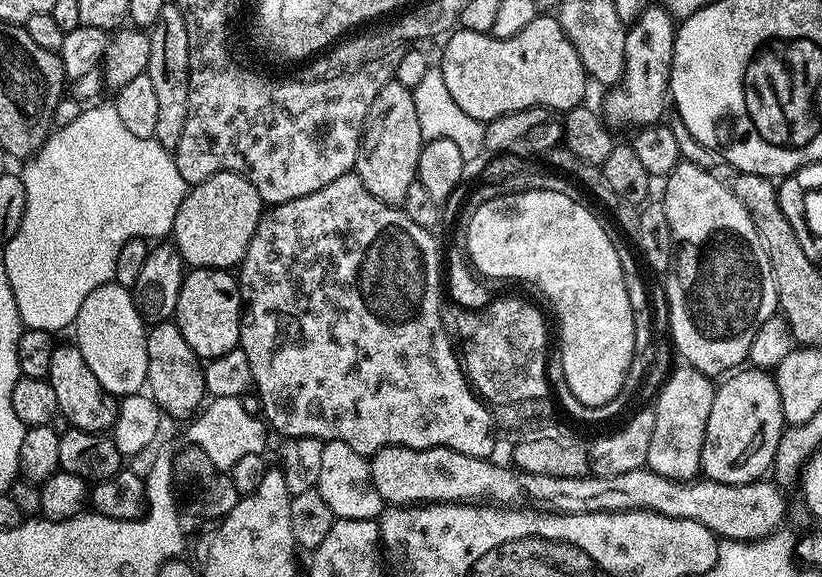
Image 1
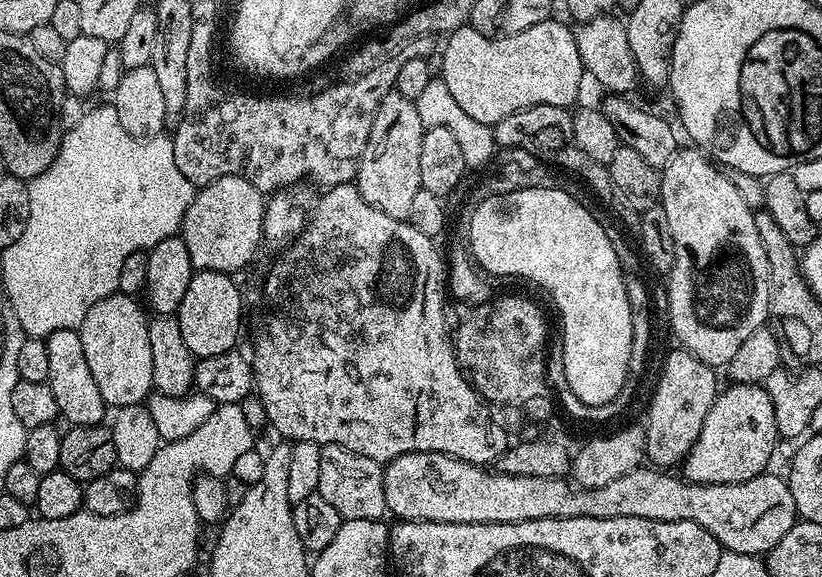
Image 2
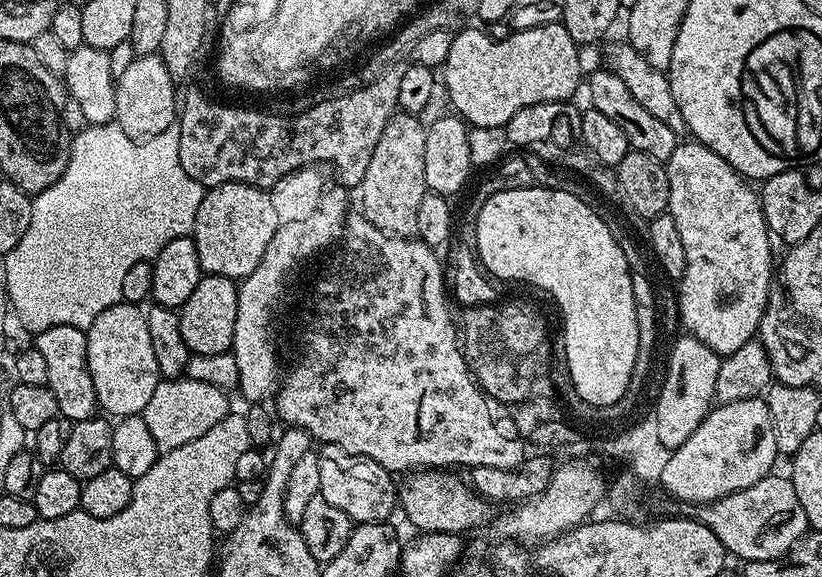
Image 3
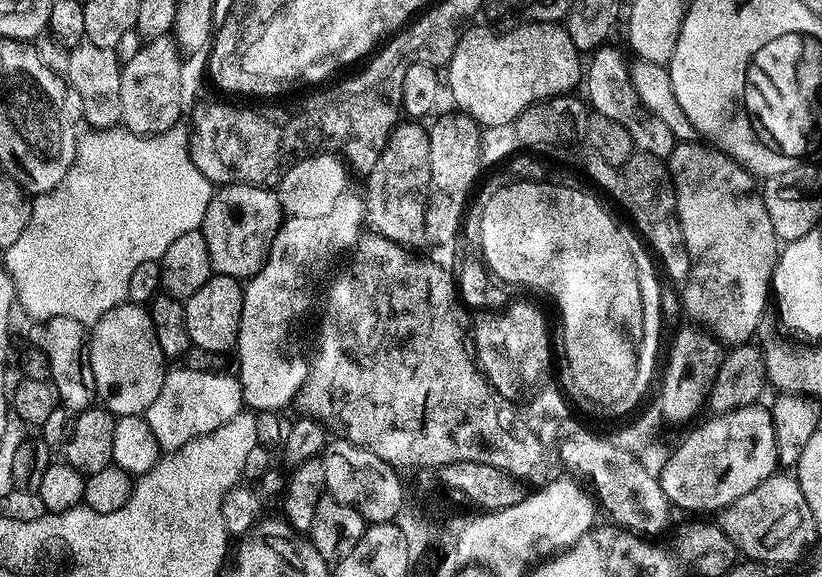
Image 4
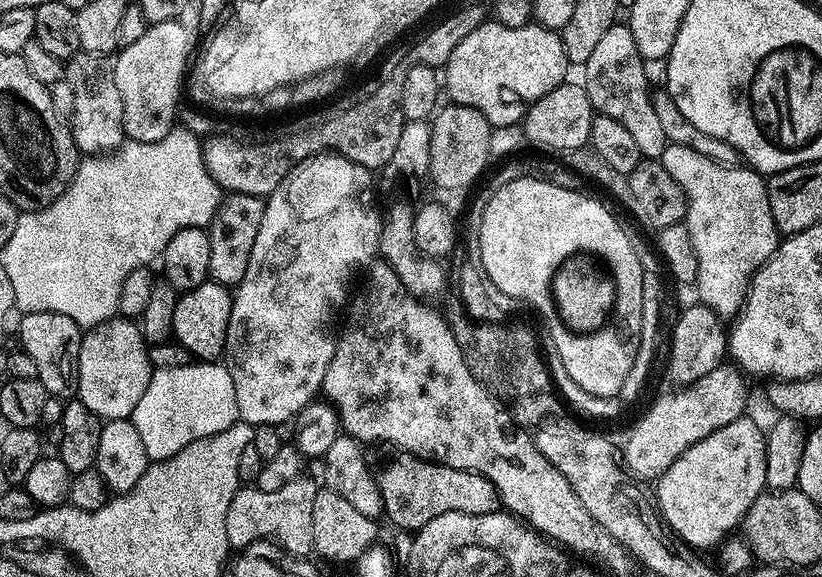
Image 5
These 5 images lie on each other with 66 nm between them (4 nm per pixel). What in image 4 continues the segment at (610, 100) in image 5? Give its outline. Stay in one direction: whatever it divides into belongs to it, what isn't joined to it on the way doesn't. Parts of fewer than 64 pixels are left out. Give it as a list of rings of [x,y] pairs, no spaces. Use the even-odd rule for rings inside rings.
[[[601,46],[591,53],[589,62],[586,64],[586,84],[588,80],[587,103],[592,112],[606,114],[614,122],[620,123],[630,134],[637,150],[646,154],[654,154],[666,158],[671,152],[675,152],[678,143],[674,134],[666,127],[666,122],[658,118],[653,112],[640,101],[638,94],[632,85],[632,73],[629,61],[624,61],[624,56],[616,48]]]

